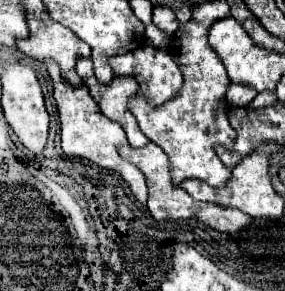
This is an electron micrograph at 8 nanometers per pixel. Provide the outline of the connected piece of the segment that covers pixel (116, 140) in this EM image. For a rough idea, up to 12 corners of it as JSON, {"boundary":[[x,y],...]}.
{"boundary":[[54,61],[62,151],[120,173],[146,203],[144,175],[122,159],[120,123],[102,115],[86,85],[72,87]]}

